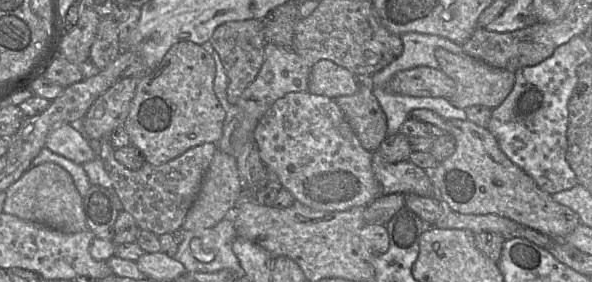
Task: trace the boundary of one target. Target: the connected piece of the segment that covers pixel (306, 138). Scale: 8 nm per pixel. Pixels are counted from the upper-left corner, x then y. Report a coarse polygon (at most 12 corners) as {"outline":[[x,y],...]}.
{"outline":[[278,99],[259,120],[260,157],[314,210],[384,195],[372,152],[337,103]]}

